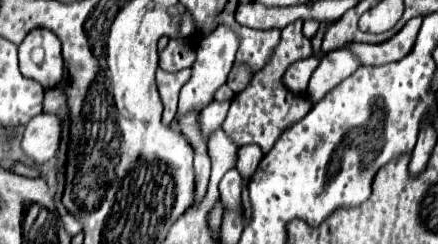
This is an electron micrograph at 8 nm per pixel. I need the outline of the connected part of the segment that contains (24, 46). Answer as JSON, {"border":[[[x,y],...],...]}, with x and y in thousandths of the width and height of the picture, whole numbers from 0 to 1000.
{"border":[[[107,115],[71,123],[43,180],[43,270],[62,320],[75,320],[98,361],[121,361],[144,320],[135,156]]]}

